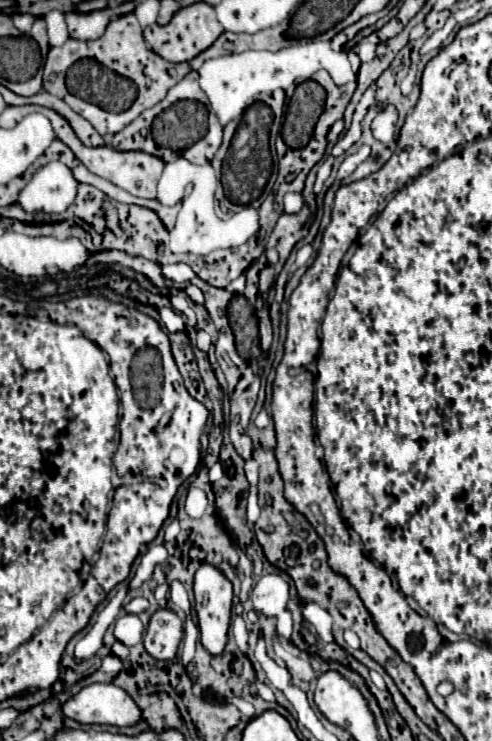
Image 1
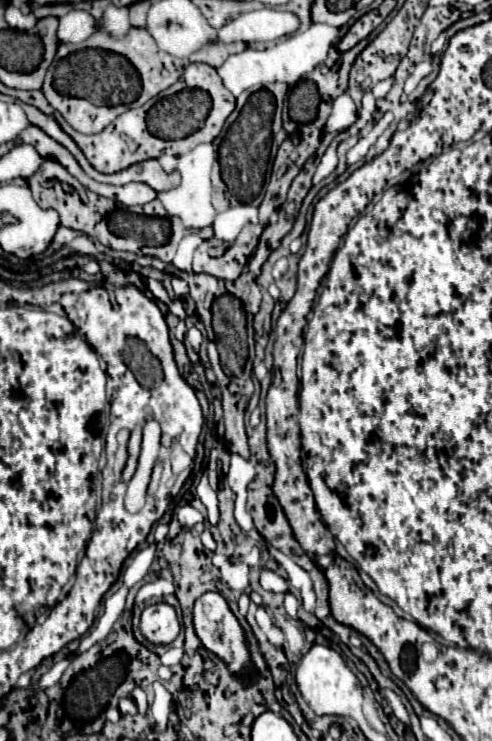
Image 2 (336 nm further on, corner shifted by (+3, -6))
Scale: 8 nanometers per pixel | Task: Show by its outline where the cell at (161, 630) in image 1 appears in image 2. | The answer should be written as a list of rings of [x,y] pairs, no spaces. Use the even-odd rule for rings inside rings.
[[[165,602],[151,604],[143,610],[139,628],[143,636],[153,644],[171,644],[181,630],[175,608]]]

